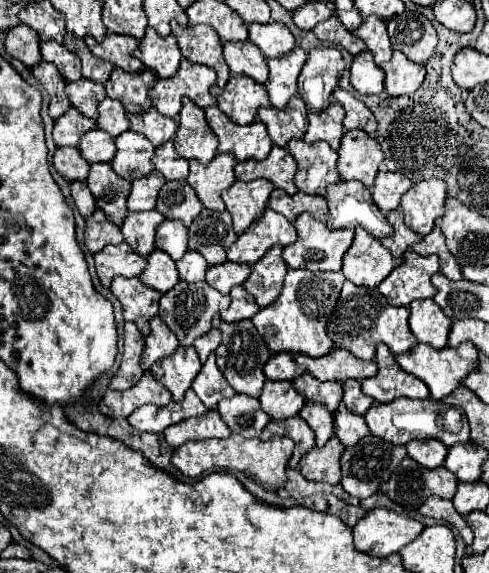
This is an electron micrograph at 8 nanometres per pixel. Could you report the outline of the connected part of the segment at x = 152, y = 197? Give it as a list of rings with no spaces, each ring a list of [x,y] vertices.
[[[151,173],[147,177],[141,177],[131,183],[131,193],[127,197],[129,211],[149,211],[155,209],[157,193],[165,185],[165,179]]]

